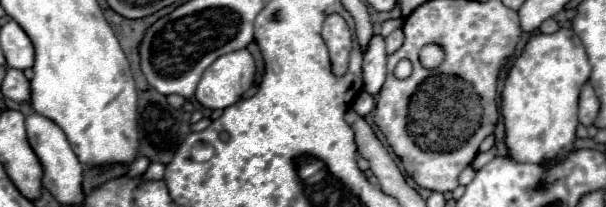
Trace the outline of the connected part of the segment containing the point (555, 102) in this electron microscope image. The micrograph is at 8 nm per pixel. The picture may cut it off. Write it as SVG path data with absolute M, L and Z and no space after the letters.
M560 28L554 34L536 34L514 60L504 90L502 116L506 124L506 146L518 162L548 164L562 160L576 140L578 90L590 78L586 50L574 30Z

